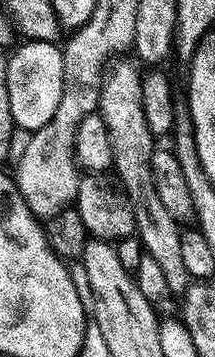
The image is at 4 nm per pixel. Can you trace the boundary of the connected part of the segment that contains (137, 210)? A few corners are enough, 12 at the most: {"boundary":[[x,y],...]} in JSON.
{"boundary":[[113,62],[98,113],[143,254],[190,282],[182,227],[154,185],[137,64]]}

